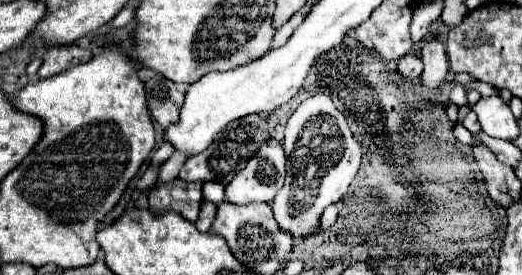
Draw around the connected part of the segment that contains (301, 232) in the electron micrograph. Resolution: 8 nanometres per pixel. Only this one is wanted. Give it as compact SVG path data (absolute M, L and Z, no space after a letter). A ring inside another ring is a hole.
M316 94L304 100L290 116L282 146L288 174L282 190L274 196L272 212L284 232L302 240L316 234L322 212L346 196L348 186L360 168L360 144L332 100L326 94Z

